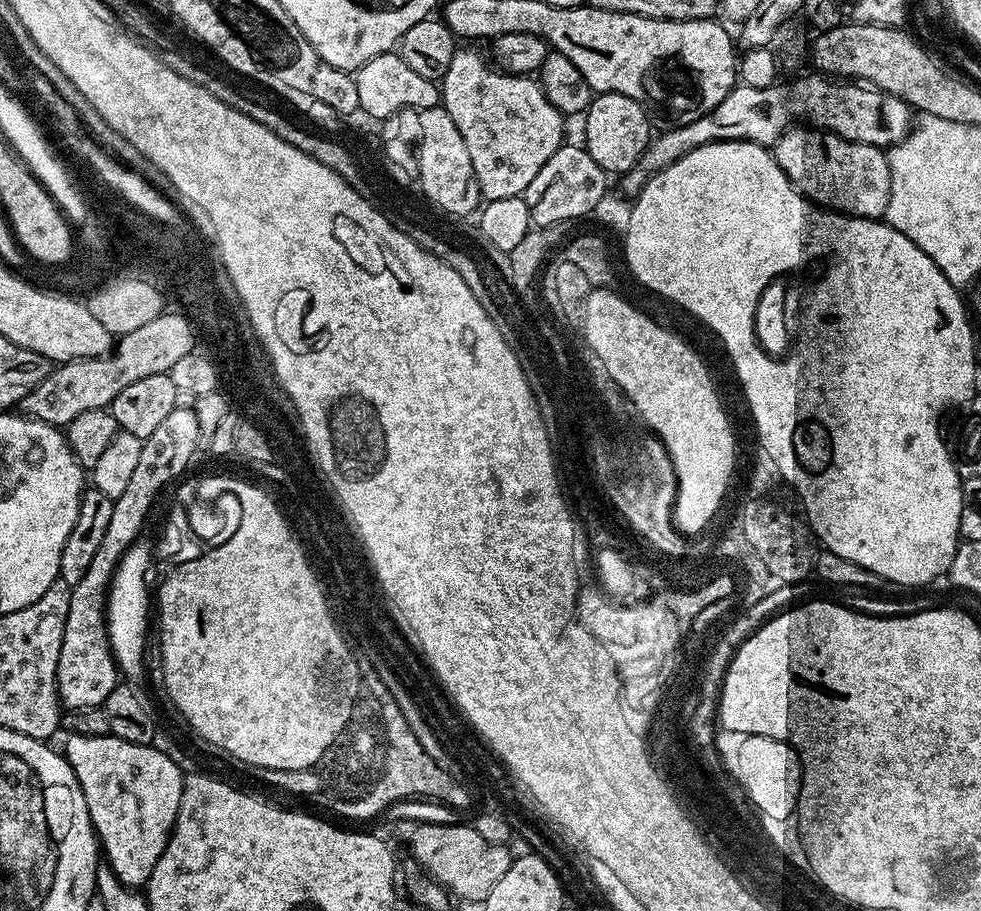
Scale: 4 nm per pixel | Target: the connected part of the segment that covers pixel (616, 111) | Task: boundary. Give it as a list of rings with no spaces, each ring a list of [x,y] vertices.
[[[601,92],[593,95],[592,104],[583,113],[584,140],[583,148],[602,166],[602,170],[609,174],[623,174],[640,163],[640,157],[647,150],[653,139],[654,131],[648,125],[650,112],[643,104],[634,98],[626,98],[626,94]]]

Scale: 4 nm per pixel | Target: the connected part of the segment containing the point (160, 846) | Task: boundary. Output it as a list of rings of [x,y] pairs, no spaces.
[[[72,734],[67,738],[62,752],[86,798],[92,829],[96,832],[103,859],[104,856],[108,859],[105,860],[107,867],[133,890],[147,885],[172,835],[185,773],[167,754],[146,744],[126,742],[111,734]]]

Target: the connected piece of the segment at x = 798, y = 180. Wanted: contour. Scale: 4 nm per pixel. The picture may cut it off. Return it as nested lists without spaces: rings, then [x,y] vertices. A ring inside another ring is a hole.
[[[793,126],[788,129],[788,131],[782,133],[776,143],[771,145],[770,151],[772,156],[778,162],[778,166],[782,166],[782,170],[786,174],[786,178],[790,178],[793,188],[797,188],[805,198],[813,202],[828,202],[824,200],[832,200],[831,207],[836,210],[847,209],[847,204],[849,204],[851,215],[861,216],[867,220],[878,220],[884,217],[886,214],[886,206],[890,206],[890,194],[892,193],[892,187],[890,186],[890,162],[888,161],[887,151],[883,148],[875,148],[869,144],[859,144],[858,142],[850,142],[846,138],[841,136],[836,136],[833,132],[826,132],[818,128],[811,126]]]

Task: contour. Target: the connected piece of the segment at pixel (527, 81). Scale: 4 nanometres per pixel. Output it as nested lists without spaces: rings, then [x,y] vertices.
[[[464,46],[454,54],[450,70],[446,70],[442,81],[442,106],[446,114],[454,118],[454,126],[458,126],[462,142],[466,142],[481,197],[489,201],[523,196],[526,186],[530,186],[530,181],[538,175],[538,170],[542,170],[542,166],[546,166],[560,145],[565,143],[565,117],[548,101],[543,88],[531,75],[497,70],[490,60],[488,65],[487,58],[472,48],[475,47]]]

